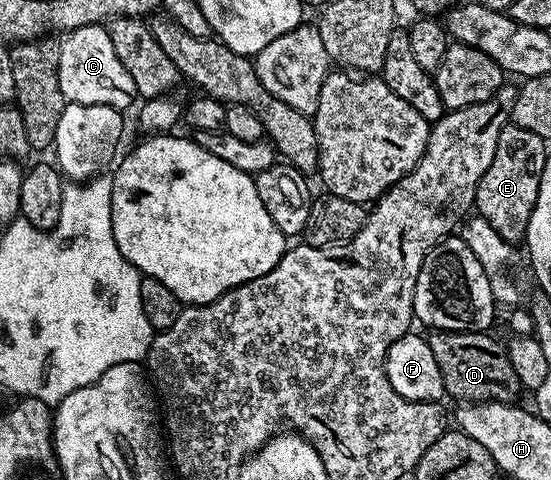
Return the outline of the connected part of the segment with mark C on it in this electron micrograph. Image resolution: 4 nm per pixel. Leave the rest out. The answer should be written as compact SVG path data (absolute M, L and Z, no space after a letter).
M92 24L68 33L60 41L59 50L59 90L63 90L65 99L71 103L91 103L111 106L120 110L127 109L133 99L138 99L135 82L126 67L119 62L115 49L105 26Z

